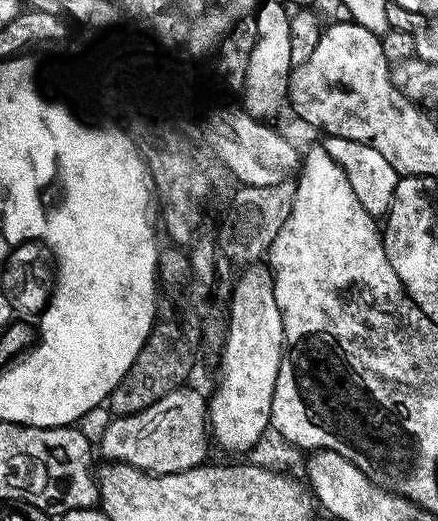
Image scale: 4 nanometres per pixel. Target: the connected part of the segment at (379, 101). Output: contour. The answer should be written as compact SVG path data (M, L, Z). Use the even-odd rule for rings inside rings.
M352 19L344 20L334 25L326 24L319 43L315 43L315 51L311 51L311 59L292 70L291 99L311 120L318 121L326 134L367 143L397 169L397 88L389 74L391 61L386 46L385 49L381 46L377 38L380 36L374 30L358 25Z

